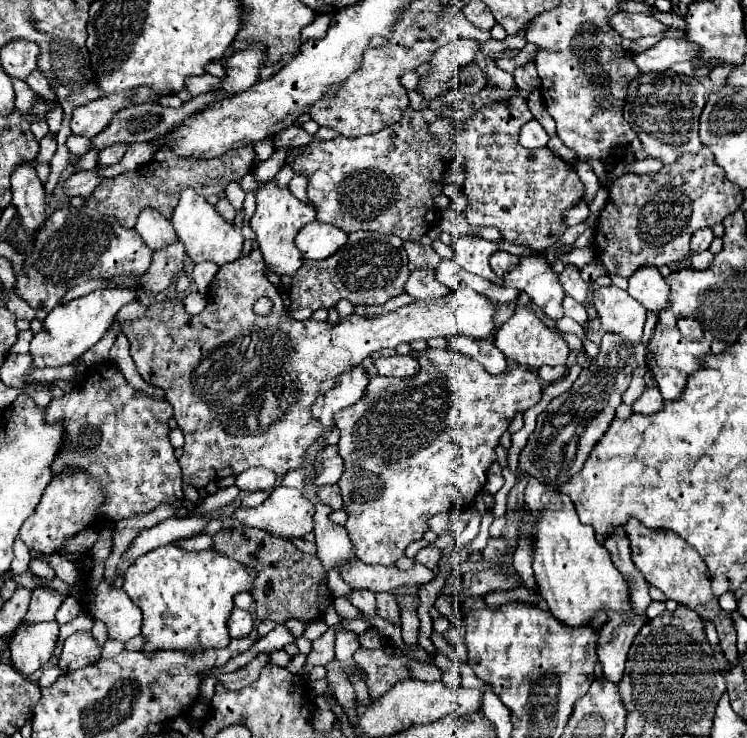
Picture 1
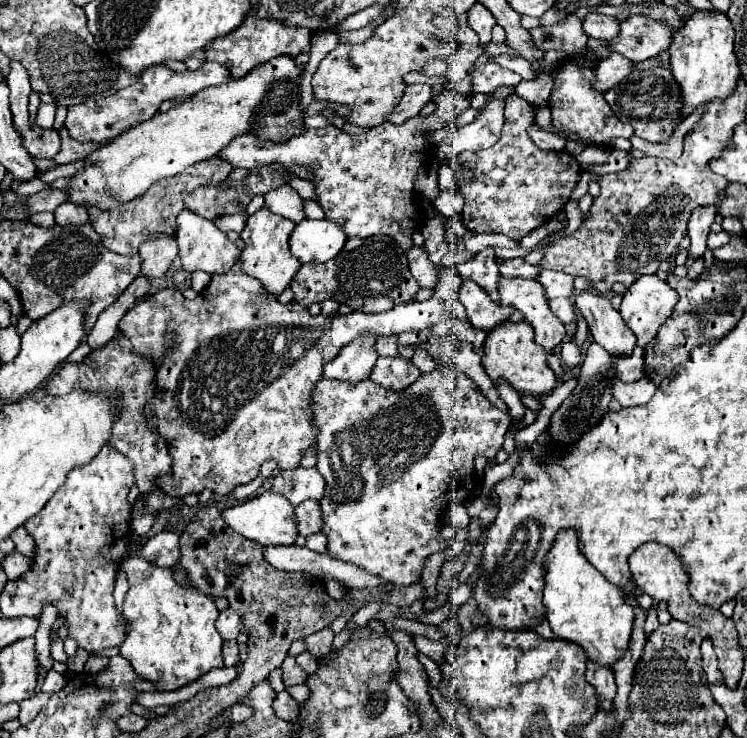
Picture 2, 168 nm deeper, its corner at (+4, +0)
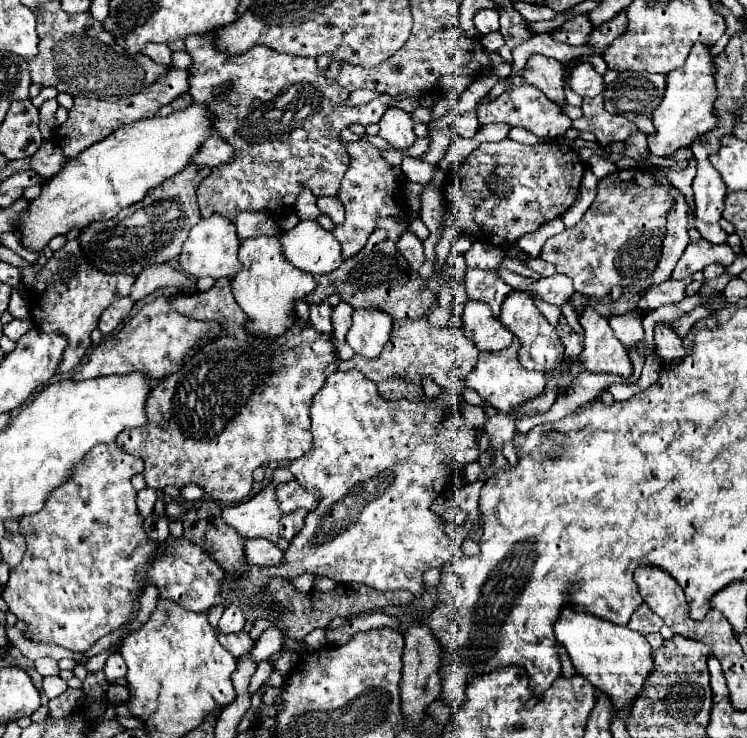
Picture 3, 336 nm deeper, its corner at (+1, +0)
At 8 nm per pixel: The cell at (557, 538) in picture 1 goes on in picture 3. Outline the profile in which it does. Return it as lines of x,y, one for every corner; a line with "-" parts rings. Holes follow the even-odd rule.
565,608
555,624
557,640
567,648
567,654
575,666
575,672
591,682
591,686
605,694
613,702
613,716
619,710
629,708
643,690
647,676
653,672
653,650
645,636
629,630
627,626
613,626
591,618
589,614
575,614
573,608

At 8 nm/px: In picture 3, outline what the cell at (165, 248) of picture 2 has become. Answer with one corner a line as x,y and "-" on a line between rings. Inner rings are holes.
161,264
161,266
147,266
145,272
141,272
133,284
131,290
131,298
133,302
143,300
147,294
155,292
157,288
163,286
175,286
175,288
191,288
191,280
183,274
177,272
175,268
171,268
169,264

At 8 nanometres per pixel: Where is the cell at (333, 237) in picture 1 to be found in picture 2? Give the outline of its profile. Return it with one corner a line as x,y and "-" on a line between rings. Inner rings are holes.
308,220
296,224
290,236
290,250
302,262
326,262
334,258
346,242
346,234
330,220

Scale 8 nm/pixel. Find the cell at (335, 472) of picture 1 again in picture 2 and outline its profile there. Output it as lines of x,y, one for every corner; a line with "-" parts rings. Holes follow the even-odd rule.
312,466
312,468
294,468
294,470
278,472
272,480
270,490
286,496
294,506
298,506
308,498
320,500
324,494
324,488
326,488
326,482
322,474
316,470
316,466

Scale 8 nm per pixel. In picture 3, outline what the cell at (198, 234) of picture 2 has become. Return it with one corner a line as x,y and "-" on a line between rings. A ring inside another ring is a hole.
217,214
217,216
211,216
207,220
199,220
191,228
189,238
185,240
183,250
179,254
179,264
187,274
191,274
195,278
203,278
203,276
211,276
215,280
233,278
241,270
241,264
237,260
239,244
241,244
241,240
237,236
235,224

